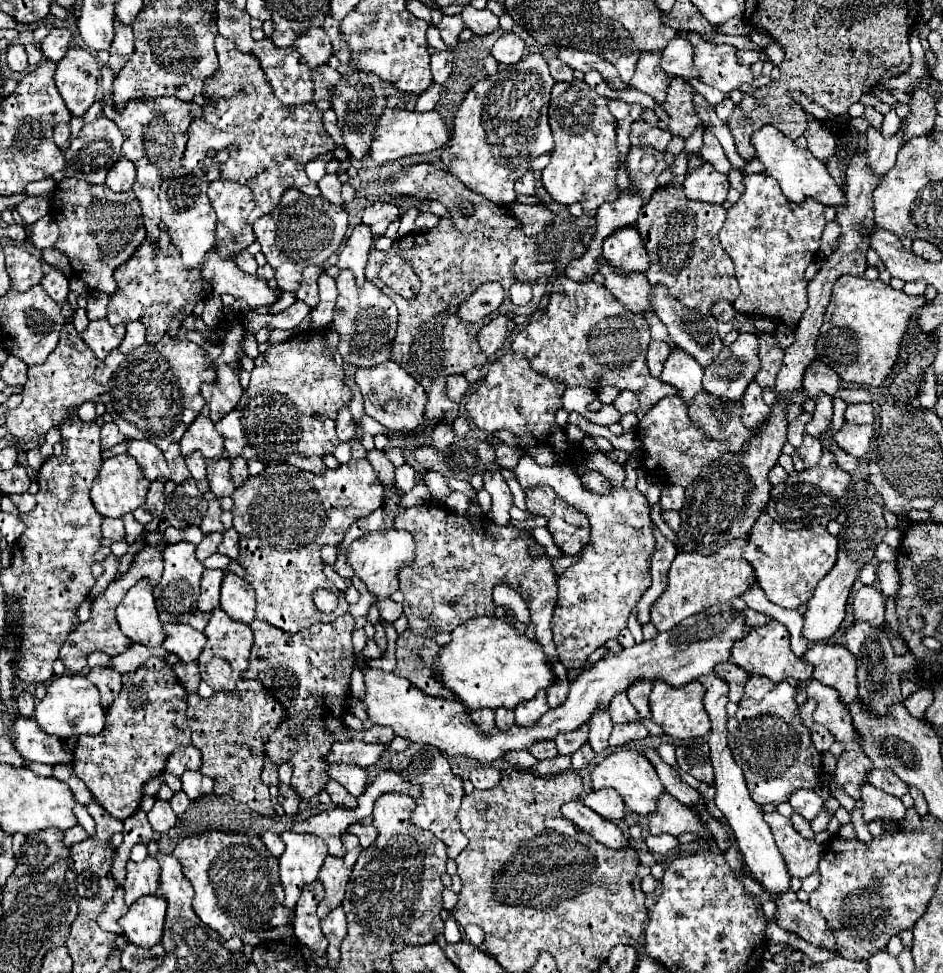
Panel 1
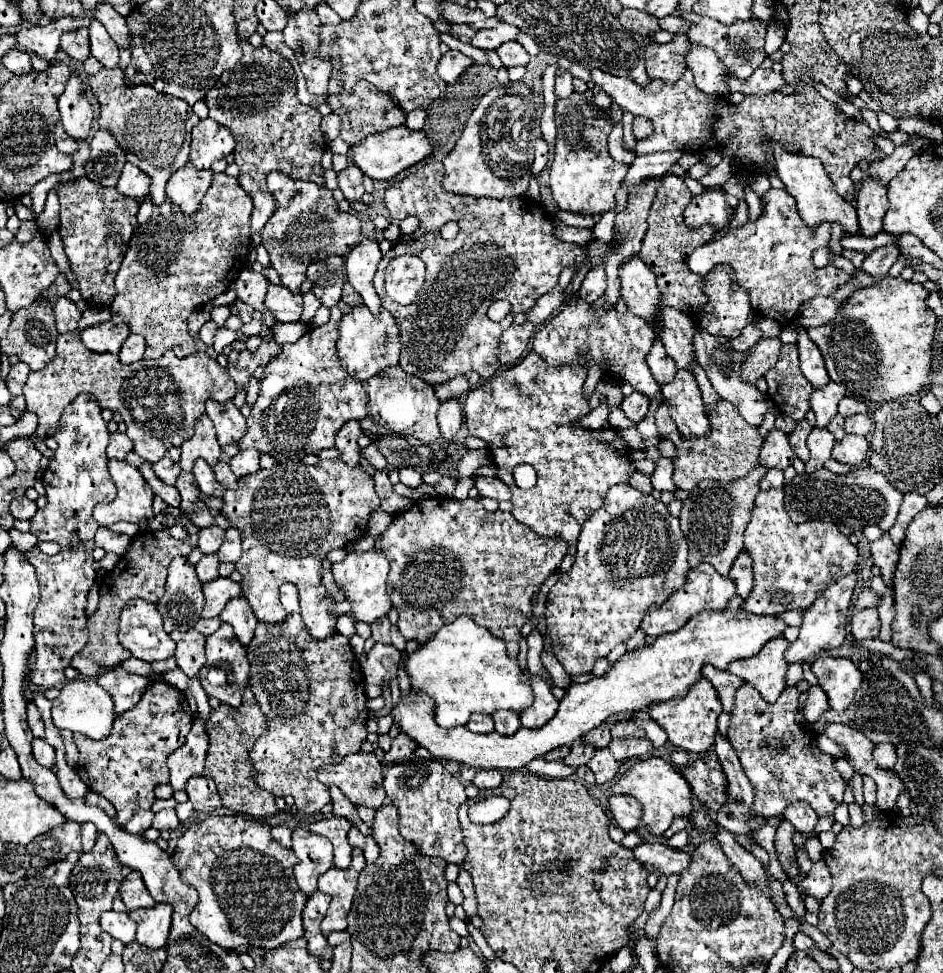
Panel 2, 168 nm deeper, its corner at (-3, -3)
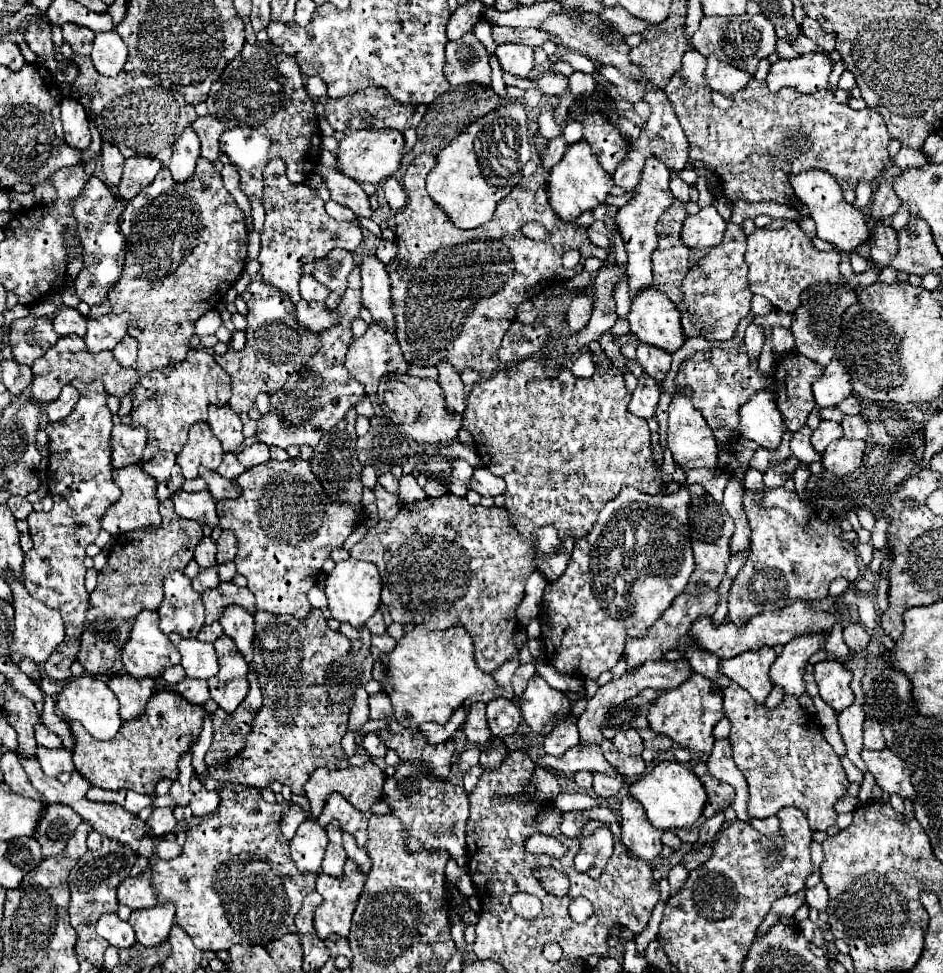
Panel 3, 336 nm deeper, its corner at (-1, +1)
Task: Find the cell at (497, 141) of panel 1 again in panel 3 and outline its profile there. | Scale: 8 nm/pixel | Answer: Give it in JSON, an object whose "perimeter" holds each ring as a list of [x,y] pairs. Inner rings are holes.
{"perimeter":[[[503,99],[505,103],[499,105],[495,111],[479,117],[471,125],[465,127],[465,131],[451,141],[445,149],[439,151],[437,155],[437,167],[427,175],[427,193],[435,203],[449,215],[451,223],[455,223],[459,229],[475,229],[487,223],[493,217],[495,205],[503,195],[511,193],[511,189],[519,183],[523,177],[523,167],[531,159],[531,145],[529,145],[529,135],[527,135],[527,115],[517,115],[519,107],[523,103],[513,101],[513,99]]]}

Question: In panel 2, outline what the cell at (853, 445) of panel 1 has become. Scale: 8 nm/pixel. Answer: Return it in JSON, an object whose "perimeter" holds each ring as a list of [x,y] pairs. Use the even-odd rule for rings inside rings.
{"perimeter":[[[845,435],[841,441],[833,447],[833,459],[845,465],[861,465],[867,459],[867,439],[863,435]]]}

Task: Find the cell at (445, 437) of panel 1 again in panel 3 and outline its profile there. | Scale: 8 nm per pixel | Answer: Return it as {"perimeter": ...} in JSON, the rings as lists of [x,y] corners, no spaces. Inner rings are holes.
{"perimeter":[[[447,363],[439,365],[437,369],[439,369],[439,385],[445,393],[447,411],[453,415],[461,415],[465,411],[465,389],[459,373],[453,371],[453,367],[447,367]]]}

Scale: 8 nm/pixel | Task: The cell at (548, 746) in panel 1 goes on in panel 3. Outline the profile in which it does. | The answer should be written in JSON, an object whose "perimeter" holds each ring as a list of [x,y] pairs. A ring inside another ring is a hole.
{"perimeter":[[[567,719],[567,723],[561,723],[545,737],[545,753],[549,755],[563,755],[567,749],[579,745],[579,731],[577,725]]]}

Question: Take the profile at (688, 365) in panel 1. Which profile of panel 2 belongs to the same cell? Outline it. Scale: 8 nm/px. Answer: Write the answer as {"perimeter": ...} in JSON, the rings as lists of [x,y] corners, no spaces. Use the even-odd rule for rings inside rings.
{"perimeter":[[[677,371],[675,379],[663,385],[663,397],[669,405],[671,419],[685,439],[709,435],[711,425],[703,411],[701,391],[691,371]]]}

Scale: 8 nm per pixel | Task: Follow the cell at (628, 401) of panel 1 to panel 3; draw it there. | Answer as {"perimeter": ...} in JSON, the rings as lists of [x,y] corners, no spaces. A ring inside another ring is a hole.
{"perimeter":[[[643,375],[637,383],[637,389],[633,391],[631,395],[631,401],[629,401],[629,411],[637,417],[643,417],[643,419],[649,419],[655,415],[655,407],[659,403],[659,395],[661,395],[661,389],[659,389],[659,383],[655,379],[651,379],[649,375]]]}

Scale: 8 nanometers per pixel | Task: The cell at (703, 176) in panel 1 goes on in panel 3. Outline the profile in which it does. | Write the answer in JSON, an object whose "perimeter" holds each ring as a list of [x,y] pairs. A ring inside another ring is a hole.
{"perimeter":[[[709,205],[699,209],[699,213],[695,215],[687,215],[681,229],[681,239],[693,249],[713,247],[721,243],[725,225],[727,225],[725,219],[717,213],[713,205]]]}

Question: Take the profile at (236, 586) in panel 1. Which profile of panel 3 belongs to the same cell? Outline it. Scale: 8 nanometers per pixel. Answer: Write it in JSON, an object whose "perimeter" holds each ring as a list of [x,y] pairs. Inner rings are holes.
{"perimeter":[[[231,605],[223,611],[219,621],[223,625],[223,633],[235,641],[237,649],[249,661],[251,651],[253,651],[253,647],[251,647],[251,641],[253,641],[253,615],[247,609],[239,607],[239,605]]]}

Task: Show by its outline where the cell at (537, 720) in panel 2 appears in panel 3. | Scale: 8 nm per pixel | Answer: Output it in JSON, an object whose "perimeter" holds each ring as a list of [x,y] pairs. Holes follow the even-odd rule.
{"perimeter":[[[533,675],[525,693],[519,699],[519,707],[525,723],[533,731],[549,733],[549,721],[555,715],[567,715],[571,701],[565,697],[565,693],[549,687],[549,683],[543,677]]]}

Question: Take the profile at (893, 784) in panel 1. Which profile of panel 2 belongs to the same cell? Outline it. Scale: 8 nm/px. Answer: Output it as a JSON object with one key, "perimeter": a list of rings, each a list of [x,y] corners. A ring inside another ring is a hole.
{"perimeter":[[[877,743],[873,757],[881,767],[893,767],[897,761],[897,753],[895,753],[895,747],[891,743]]]}

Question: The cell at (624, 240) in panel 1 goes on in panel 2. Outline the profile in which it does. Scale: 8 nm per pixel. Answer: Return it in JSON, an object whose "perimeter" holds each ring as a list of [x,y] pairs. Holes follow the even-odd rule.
{"perimeter":[[[633,257],[621,265],[619,277],[621,297],[627,309],[633,315],[649,321],[649,327],[653,327],[653,319],[657,319],[655,311],[657,307],[661,307],[661,295],[653,271],[645,263],[641,263],[639,257]]]}

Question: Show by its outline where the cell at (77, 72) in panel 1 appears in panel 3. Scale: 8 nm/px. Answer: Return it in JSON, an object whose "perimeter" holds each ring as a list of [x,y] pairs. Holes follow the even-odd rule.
{"perimeter":[[[65,97],[61,101],[61,121],[63,121],[63,133],[65,143],[75,149],[85,149],[91,143],[91,133],[87,125],[87,115],[83,105],[77,99]]]}

